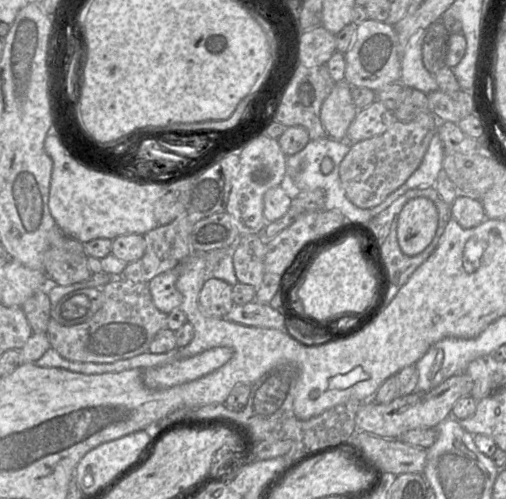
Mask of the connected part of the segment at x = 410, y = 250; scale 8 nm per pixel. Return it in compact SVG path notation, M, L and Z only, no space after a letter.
M426 197L410 199L398 214L398 244L407 256L416 256L433 240L438 227L438 211Z

